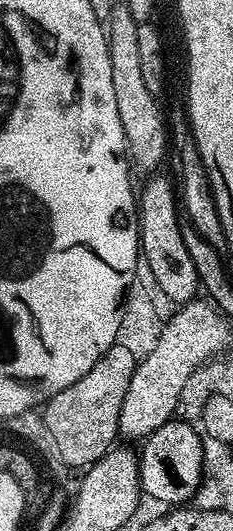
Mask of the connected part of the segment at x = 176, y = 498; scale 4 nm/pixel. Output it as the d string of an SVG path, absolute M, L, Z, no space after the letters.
M172 419L157 427L157 431L153 431L142 442L143 453L141 449L138 454L140 490L153 495L154 498L162 499L171 507L190 502L205 481L204 438L196 426L195 430L189 422L179 420Z

